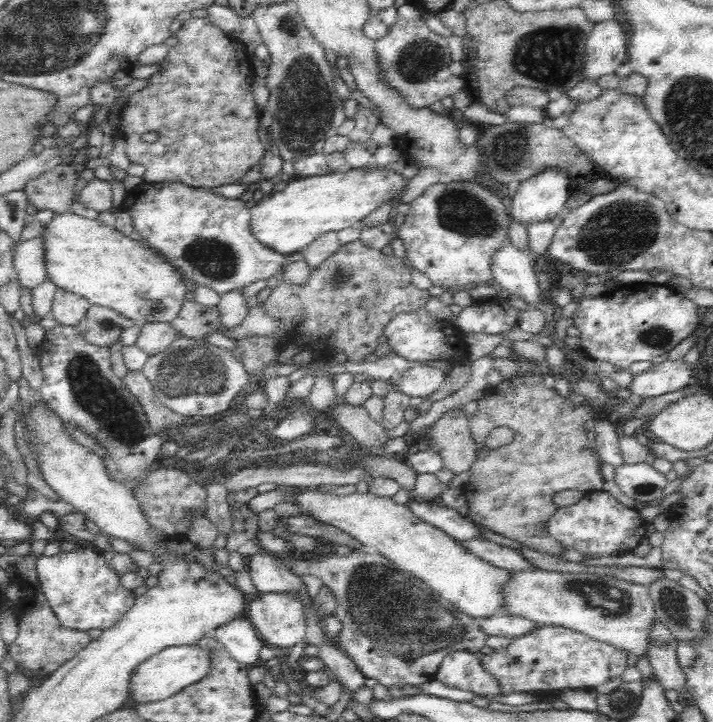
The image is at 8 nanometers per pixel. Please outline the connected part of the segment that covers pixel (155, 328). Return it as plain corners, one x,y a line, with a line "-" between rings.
148,322
141,329
135,345
150,357
166,350
176,338
178,333
171,323

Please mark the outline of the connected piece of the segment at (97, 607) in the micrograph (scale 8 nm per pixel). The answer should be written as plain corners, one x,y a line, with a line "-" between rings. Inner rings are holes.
88,546
49,557
42,554
37,560
37,575
54,615
62,626
72,630
108,630
135,602
133,591
121,585
120,575
106,566
98,550

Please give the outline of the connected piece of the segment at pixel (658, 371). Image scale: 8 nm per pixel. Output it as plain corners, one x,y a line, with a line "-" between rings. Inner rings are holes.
666,360
653,365
646,372
633,376
632,383
627,387
631,393
630,401
640,399
644,402
685,388
691,384
691,372
683,360

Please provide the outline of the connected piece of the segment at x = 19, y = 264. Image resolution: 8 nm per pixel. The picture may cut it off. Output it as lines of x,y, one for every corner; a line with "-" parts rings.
45,229
42,235
22,241
14,253
16,281
32,290
47,278

